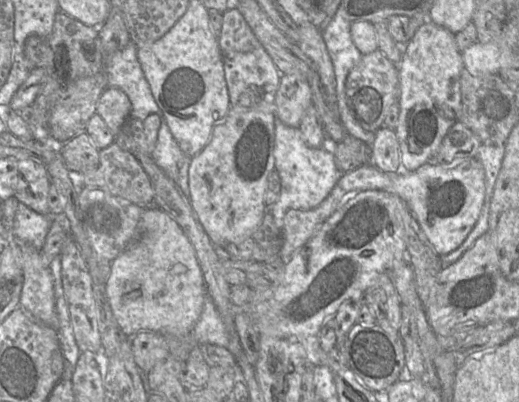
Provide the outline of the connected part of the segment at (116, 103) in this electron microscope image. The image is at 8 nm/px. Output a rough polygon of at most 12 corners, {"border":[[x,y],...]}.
{"border":[[108,87],[96,112],[117,135],[130,117],[131,102]]}

